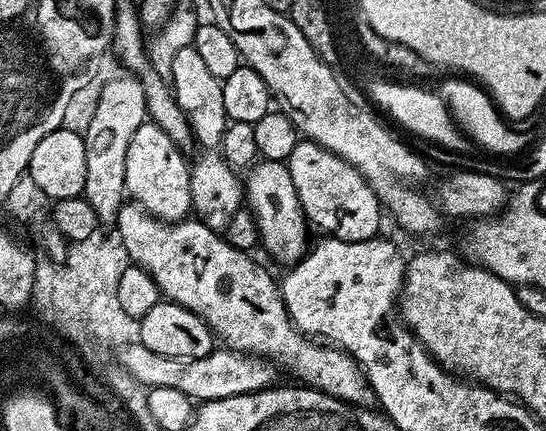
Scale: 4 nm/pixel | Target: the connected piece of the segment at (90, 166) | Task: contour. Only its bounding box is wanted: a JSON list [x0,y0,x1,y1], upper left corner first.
[83,74,147,225]

